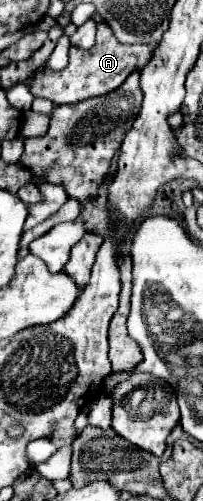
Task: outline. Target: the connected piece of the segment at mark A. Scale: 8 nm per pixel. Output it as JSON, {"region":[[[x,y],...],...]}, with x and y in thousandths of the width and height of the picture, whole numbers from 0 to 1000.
{"region":[[[483,46],[483,66],[473,66],[473,90],[443,102],[394,102],[345,94],[345,122],[335,134],[315,134],[305,142],[256,142],[256,138],[217,138],[197,146],[177,146],[158,154],[158,186],[167,194],[227,194],[266,206],[325,206],[325,210],[365,210],[453,194],[493,194],[522,190],[562,178],[581,178],[621,154],[660,142],[700,142],[700,134],[719,134],[719,126],[739,122],[739,110],[759,106],[759,94],[778,94],[778,86],[709,86],[709,90],[601,90],[542,54],[522,46]]]}

